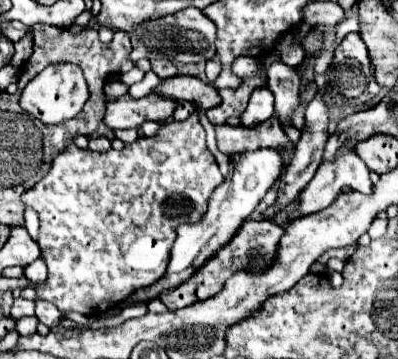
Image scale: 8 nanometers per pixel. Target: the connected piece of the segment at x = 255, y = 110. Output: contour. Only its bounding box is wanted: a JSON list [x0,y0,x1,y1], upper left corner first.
[240,86,274,126]

